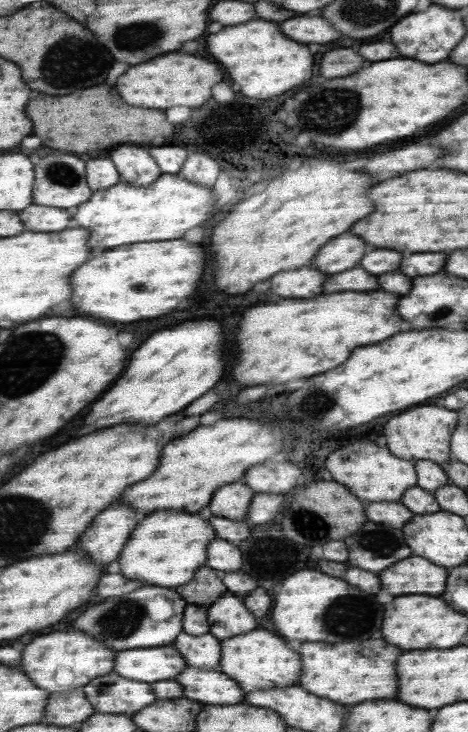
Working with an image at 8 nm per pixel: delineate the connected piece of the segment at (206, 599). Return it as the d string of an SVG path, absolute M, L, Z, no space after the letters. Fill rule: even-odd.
M200 568L200 572L196 572L192 584L180 586L176 588L176 592L180 592L180 596L184 596L184 600L188 600L190 604L200 604L210 607L214 600L218 600L222 594L227 594L226 586L221 576L216 574L216 570L212 568Z

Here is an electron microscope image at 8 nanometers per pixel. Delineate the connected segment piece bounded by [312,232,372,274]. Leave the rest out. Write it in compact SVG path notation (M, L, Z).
M346 232L344 236L338 236L336 240L332 240L332 244L328 244L328 248L324 248L320 256L316 256L312 266L324 274L334 274L334 272L338 274L354 268L368 250L372 248L366 242Z

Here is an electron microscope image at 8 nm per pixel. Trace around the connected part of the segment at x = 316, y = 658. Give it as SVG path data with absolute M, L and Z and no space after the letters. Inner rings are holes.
M384 640L344 642L340 644L302 644L300 656L304 656L304 680L302 688L316 692L316 696L328 696L336 704L358 704L364 700L396 700L394 664L400 650Z

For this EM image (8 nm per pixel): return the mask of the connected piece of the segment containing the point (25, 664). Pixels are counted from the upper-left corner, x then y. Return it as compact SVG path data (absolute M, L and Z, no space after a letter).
M66 630L38 636L26 644L20 668L24 668L24 672L28 672L28 676L40 684L40 688L48 688L48 692L66 692L72 688L82 688L96 676L106 676L115 670L116 658L116 650L108 648L103 641L76 630Z

